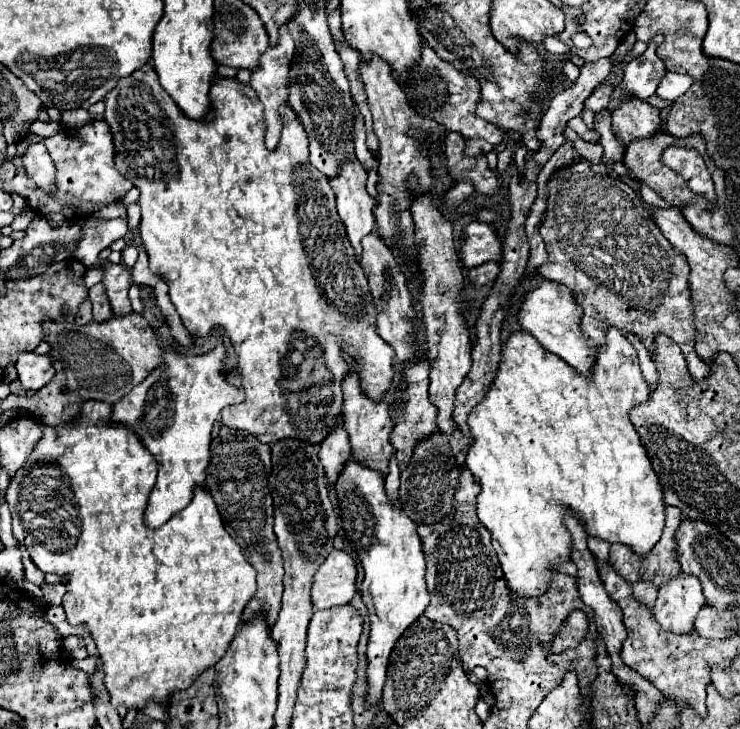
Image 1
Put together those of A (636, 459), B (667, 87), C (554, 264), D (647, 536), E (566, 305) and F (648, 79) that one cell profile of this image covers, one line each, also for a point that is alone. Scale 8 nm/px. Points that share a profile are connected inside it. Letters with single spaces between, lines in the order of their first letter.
A D
B
C
E
F

